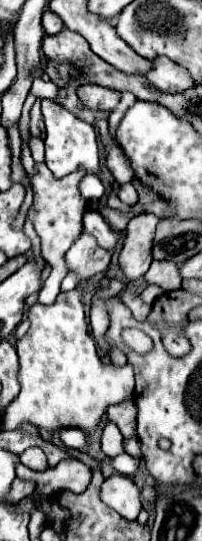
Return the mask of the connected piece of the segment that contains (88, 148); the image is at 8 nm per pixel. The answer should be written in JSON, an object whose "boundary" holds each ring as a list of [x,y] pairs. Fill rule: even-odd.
{"boundary":[[[42,100],[42,116],[46,124],[46,166],[52,170],[54,178],[62,178],[80,166],[86,168],[88,174],[98,172],[98,140],[92,124],[80,120],[76,114],[58,106],[56,102]]]}

